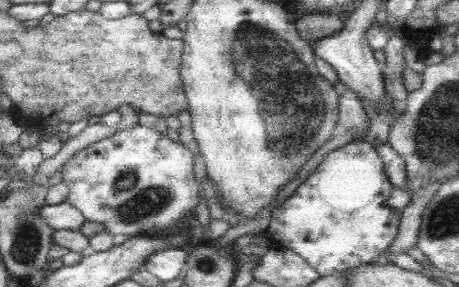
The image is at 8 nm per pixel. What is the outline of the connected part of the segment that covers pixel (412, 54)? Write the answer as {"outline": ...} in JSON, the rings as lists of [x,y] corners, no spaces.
{"outline":[[[401,27],[403,31],[403,48],[404,66],[409,70],[420,74],[426,67],[423,63],[425,53],[429,52],[429,48],[425,47],[431,36],[439,31],[431,29],[430,31],[413,30],[407,27]]]}

